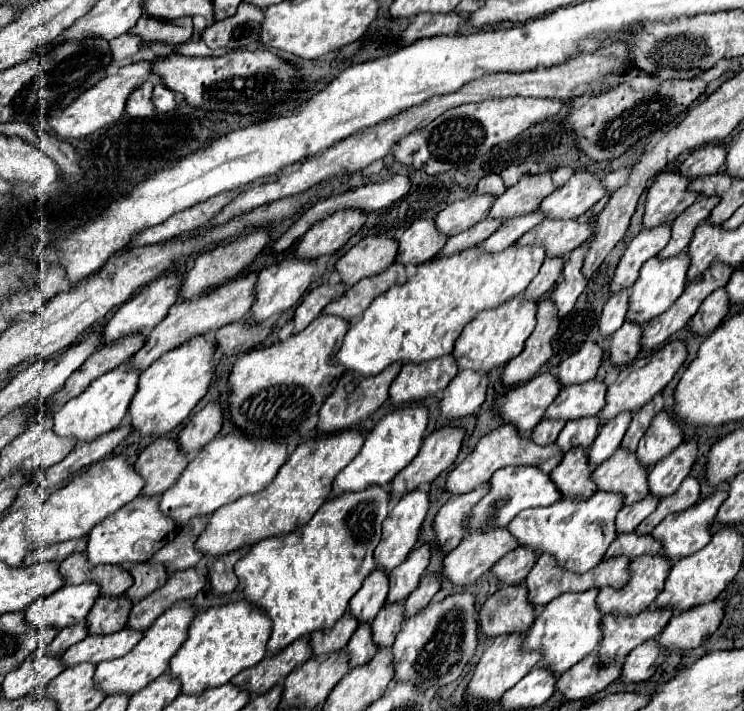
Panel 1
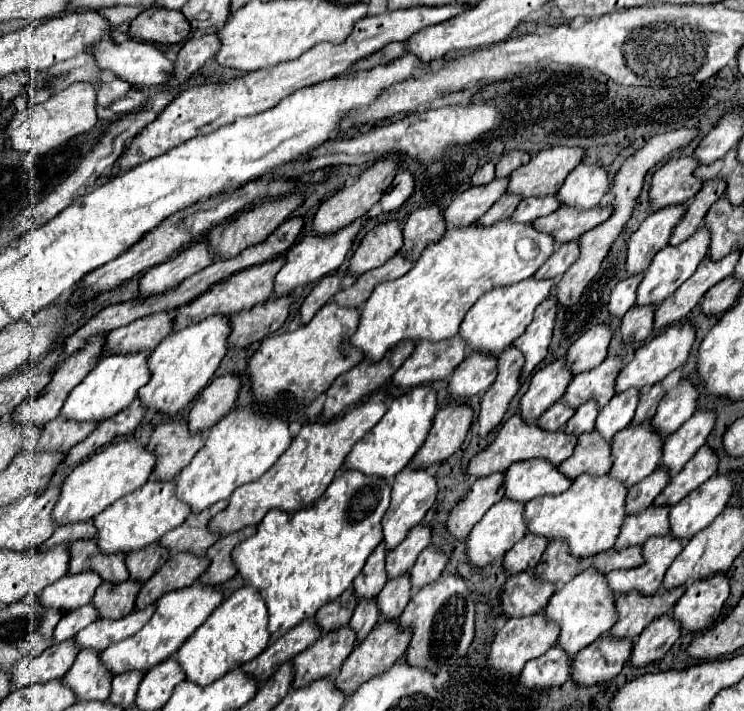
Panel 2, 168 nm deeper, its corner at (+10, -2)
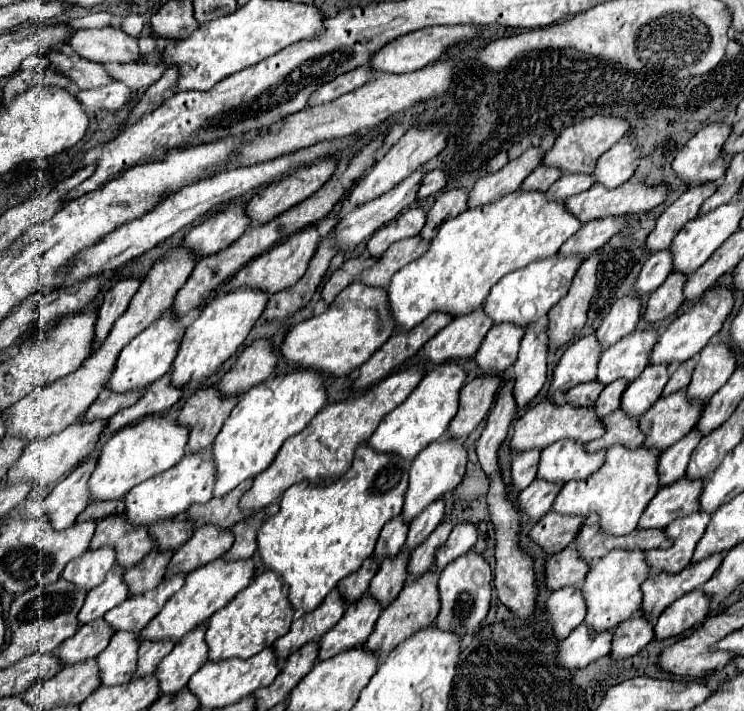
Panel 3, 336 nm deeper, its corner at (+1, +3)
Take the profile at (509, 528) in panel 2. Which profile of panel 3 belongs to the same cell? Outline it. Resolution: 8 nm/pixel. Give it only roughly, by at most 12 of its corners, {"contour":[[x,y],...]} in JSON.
{"contour":[[534,479],[518,497],[520,511],[540,519],[562,483]]}

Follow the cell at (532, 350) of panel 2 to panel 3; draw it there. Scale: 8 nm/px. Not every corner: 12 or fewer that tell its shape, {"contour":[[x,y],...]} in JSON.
{"contour":[[530,327],[514,363],[520,413],[546,381],[548,337]]}

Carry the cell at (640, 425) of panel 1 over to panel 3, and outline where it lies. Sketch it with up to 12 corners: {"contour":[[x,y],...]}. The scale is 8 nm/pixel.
{"contour":[[696,359],[680,363],[662,395],[684,389],[692,379]]}

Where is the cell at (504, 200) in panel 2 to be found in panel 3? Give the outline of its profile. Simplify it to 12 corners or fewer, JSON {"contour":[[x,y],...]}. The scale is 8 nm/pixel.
{"contour":[[538,165],[520,189],[548,191],[562,171]]}

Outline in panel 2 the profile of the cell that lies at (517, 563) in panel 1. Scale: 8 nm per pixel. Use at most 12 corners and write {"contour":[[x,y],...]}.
{"contour":[[525,534],[503,558],[505,572],[529,572],[547,548]]}

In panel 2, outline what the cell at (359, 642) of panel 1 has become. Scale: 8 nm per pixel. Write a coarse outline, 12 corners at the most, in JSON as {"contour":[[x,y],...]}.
{"contour":[[361,600],[349,622],[361,642],[379,622],[375,600]]}

